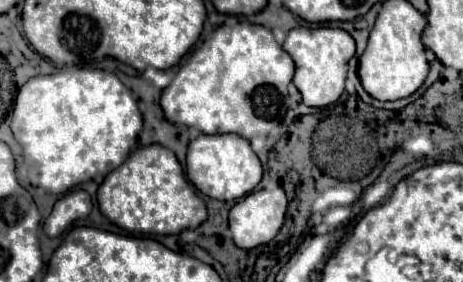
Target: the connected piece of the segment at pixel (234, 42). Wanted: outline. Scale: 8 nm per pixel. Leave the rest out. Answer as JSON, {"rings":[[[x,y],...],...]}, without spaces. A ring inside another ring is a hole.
{"rings":[[[250,22],[220,26],[192,52],[172,84],[164,88],[160,106],[168,122],[192,126],[202,134],[238,134],[246,140],[268,136],[286,114],[292,76],[290,54],[276,44],[266,26]]]}

